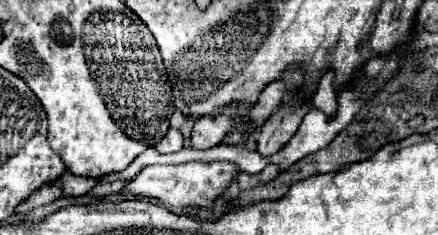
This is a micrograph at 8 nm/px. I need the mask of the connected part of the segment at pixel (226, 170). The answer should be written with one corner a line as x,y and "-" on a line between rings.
214,161
214,163
184,163
184,165
148,165
144,167
130,183
124,185
122,193
134,197
150,197
174,207
198,205
198,207
212,207
212,201
224,191
230,183
238,165
228,161

